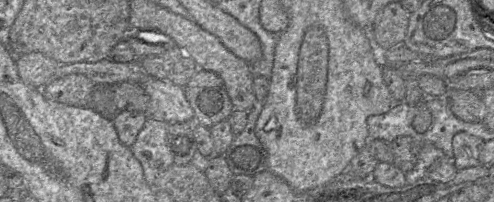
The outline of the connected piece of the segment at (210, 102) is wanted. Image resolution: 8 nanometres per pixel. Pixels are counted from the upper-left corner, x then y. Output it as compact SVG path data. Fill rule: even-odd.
M198 68L184 92L195 114L194 124L211 128L234 110L222 78L214 72Z

